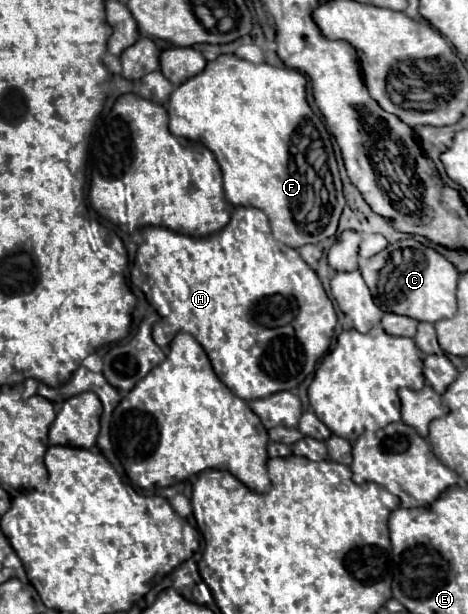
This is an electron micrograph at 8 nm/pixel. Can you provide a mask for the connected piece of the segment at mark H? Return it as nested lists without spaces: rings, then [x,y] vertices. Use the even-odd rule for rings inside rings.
[[[237,207],[231,215],[231,221],[225,229],[209,235],[209,237],[189,237],[189,235],[181,235],[181,233],[175,233],[171,229],[165,229],[165,227],[145,227],[143,229],[143,243],[139,245],[137,249],[137,257],[135,257],[135,265],[131,269],[131,283],[137,285],[147,301],[157,309],[157,313],[161,315],[161,321],[153,327],[153,339],[159,347],[165,347],[171,343],[171,339],[179,333],[179,331],[185,331],[185,333],[191,333],[201,345],[203,349],[207,351],[209,359],[211,359],[211,365],[217,373],[217,377],[237,395],[241,397],[243,401],[253,401],[253,399],[261,399],[261,397],[269,397],[277,391],[293,391],[297,389],[299,383],[305,381],[307,375],[311,375],[315,371],[315,365],[317,361],[325,355],[325,351],[329,349],[331,345],[331,337],[333,337],[333,331],[335,331],[335,325],[337,325],[337,315],[335,315],[335,309],[333,309],[333,303],[331,299],[327,297],[317,273],[301,259],[301,255],[295,251],[295,249],[289,249],[287,245],[281,245],[273,239],[271,235],[271,227],[269,227],[269,219],[265,213],[261,213],[261,209],[253,209],[253,207]],[[275,297],[281,297],[285,303],[275,303]]]

